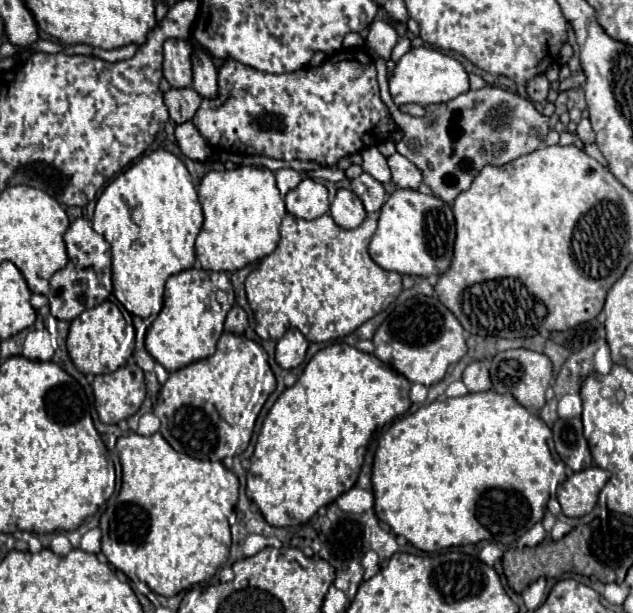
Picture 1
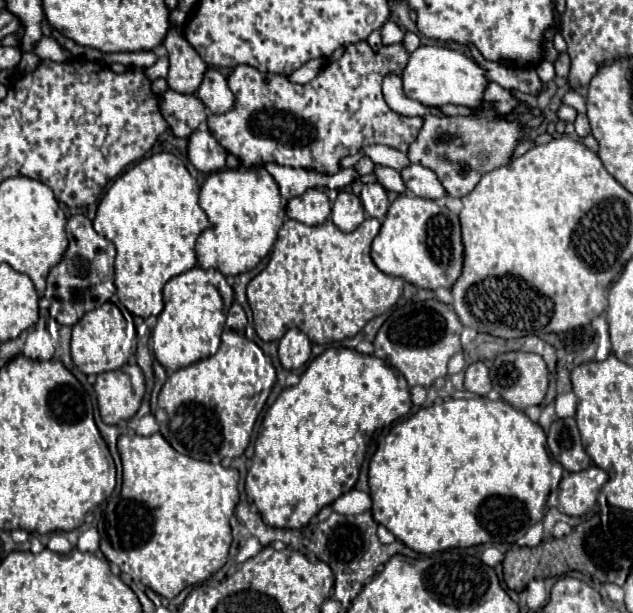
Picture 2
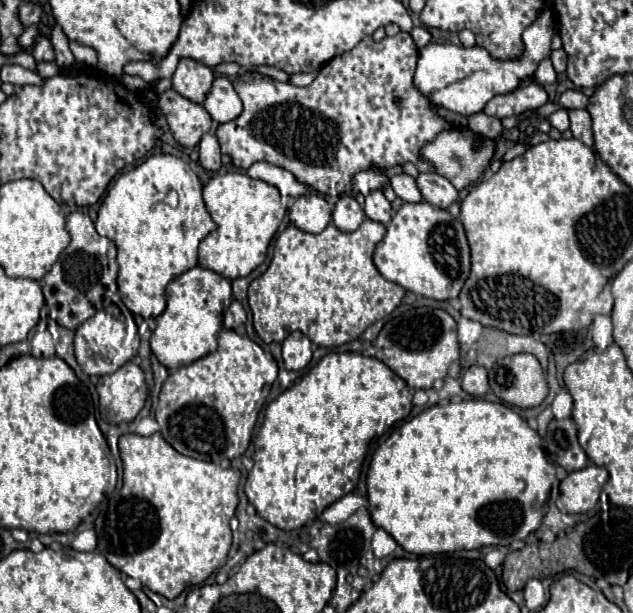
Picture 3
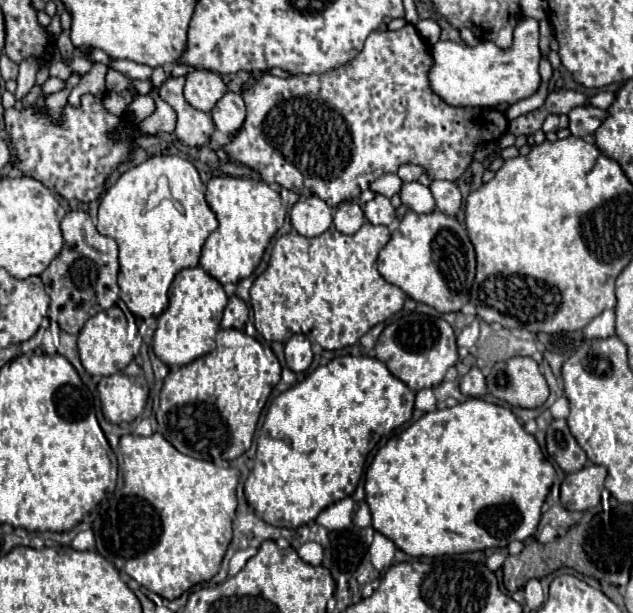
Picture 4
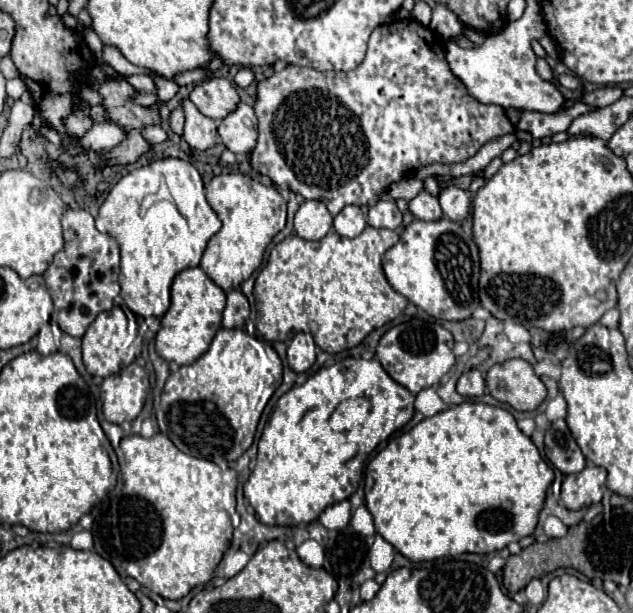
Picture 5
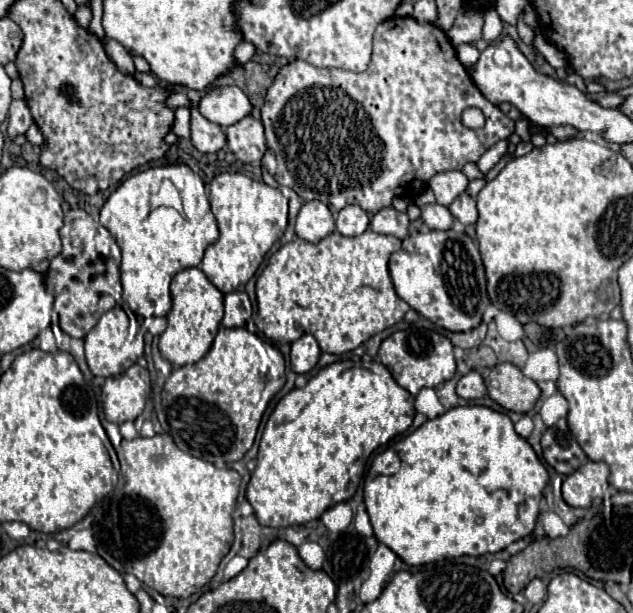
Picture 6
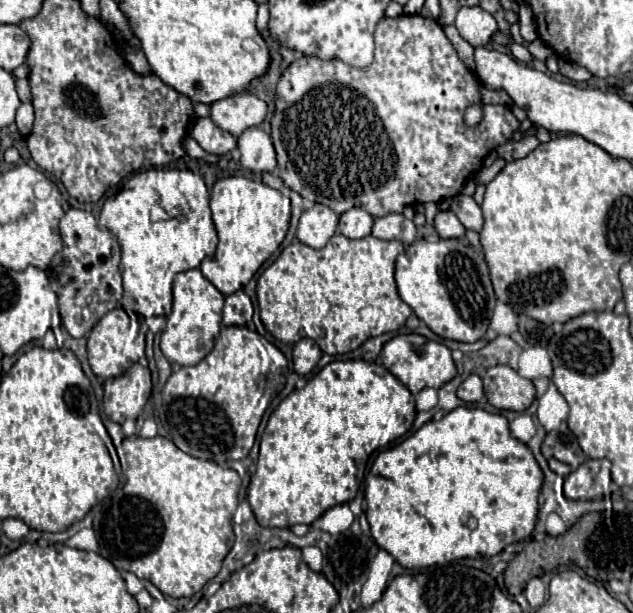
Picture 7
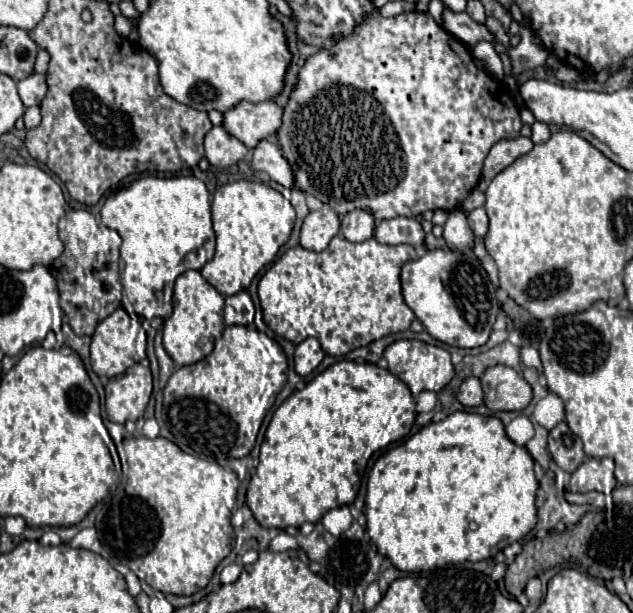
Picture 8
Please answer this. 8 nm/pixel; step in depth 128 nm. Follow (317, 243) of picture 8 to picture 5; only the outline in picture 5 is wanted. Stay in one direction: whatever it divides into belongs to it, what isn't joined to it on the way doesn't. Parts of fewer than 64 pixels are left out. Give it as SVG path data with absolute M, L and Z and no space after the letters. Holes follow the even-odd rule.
M306 200L294 216L294 230L304 240L322 240L330 228L332 216L320 200Z

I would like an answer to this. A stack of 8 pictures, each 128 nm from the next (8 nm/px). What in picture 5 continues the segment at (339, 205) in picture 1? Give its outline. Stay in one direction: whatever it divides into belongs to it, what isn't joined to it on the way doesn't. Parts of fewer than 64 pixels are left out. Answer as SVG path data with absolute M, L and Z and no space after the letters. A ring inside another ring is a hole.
M344 206L340 210L340 214L334 218L334 230L346 238L360 236L360 232L366 226L368 226L368 222L366 222L366 216L360 206Z

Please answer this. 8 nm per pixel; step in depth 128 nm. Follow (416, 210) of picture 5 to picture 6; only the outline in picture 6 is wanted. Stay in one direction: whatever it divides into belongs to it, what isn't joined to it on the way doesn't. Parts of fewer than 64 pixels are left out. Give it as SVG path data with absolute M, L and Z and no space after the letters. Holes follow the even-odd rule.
M440 204L424 206L422 208L422 220L432 230L450 230L450 228L454 228L454 216L450 214L448 208L444 208Z

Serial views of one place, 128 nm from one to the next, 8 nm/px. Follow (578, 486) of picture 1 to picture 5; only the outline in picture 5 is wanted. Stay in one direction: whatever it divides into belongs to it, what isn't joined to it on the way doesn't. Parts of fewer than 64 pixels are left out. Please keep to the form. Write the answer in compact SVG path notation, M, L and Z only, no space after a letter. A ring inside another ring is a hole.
M588 464L582 472L570 474L562 482L562 502L568 510L598 504L606 490L606 468Z

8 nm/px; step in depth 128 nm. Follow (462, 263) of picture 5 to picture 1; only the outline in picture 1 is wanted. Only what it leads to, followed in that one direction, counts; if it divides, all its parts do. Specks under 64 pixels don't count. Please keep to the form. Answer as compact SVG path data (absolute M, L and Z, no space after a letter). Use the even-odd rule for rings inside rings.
M396 190L388 196L378 218L378 230L370 240L370 258L384 270L406 276L440 276L454 256L456 220L452 208L436 196L418 190Z

